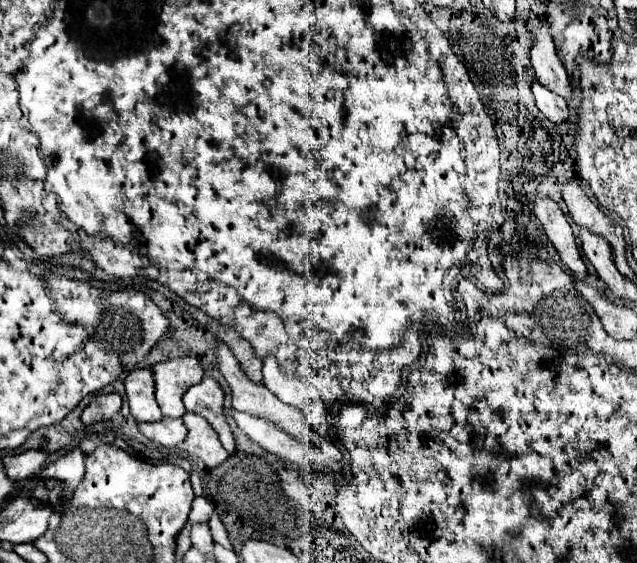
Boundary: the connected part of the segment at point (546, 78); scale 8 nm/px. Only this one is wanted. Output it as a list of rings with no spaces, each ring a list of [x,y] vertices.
[[[546,27],[534,29],[534,47],[532,47],[530,55],[532,55],[532,67],[536,71],[538,81],[546,89],[554,91],[556,95],[562,95],[564,99],[570,99],[572,97],[570,77],[568,77],[562,61],[556,55],[552,37],[550,37]]]

